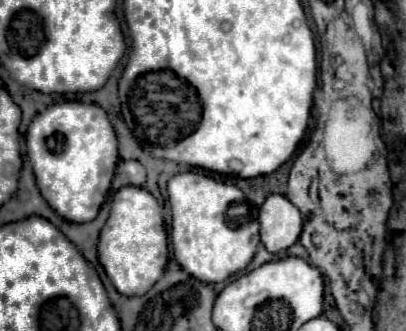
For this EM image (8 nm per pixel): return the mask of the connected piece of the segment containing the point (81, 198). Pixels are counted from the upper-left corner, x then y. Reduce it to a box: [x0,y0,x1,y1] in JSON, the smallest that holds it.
[26,104,118,222]

